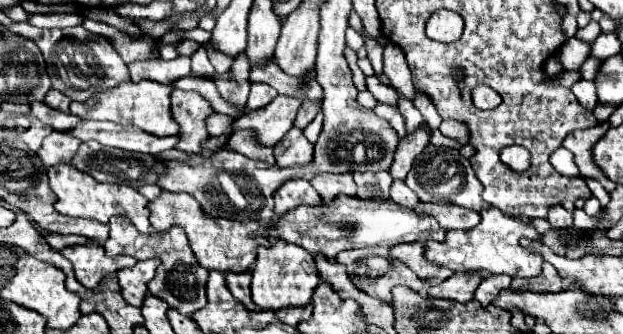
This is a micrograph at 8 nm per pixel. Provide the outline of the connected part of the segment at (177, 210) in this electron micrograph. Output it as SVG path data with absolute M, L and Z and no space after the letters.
M162 190L154 201L150 201L148 209L150 209L150 223L158 233L168 231L172 225L178 225L186 231L198 265L208 271L244 273L254 265L258 247L260 245L270 247L270 241L266 237L252 235L248 231L248 223L236 223L232 219L212 219L204 215L204 211L200 211L200 205L196 205L196 199L192 199L192 195L189 194Z

